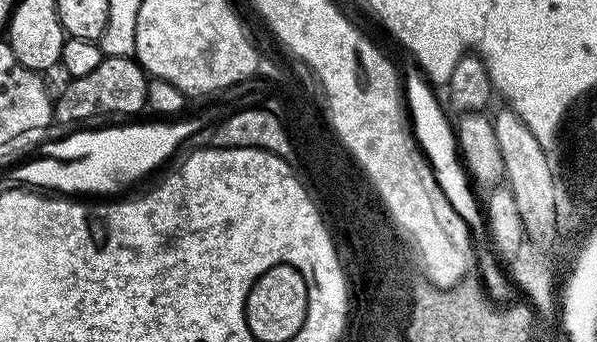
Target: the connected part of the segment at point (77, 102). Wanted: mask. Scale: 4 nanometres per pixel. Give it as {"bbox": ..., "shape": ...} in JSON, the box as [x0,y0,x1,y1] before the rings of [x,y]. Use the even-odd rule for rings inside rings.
{"bbox":[53,56,149,126],"shape":[[[104,56],[101,66],[94,68],[90,74],[83,75],[82,78],[77,78],[76,80],[68,79],[66,81],[67,85],[63,88],[63,93],[60,96],[56,95],[53,100],[53,116],[58,123],[65,124],[68,126],[74,125],[74,120],[91,120],[94,116],[127,116],[123,118],[131,118],[134,112],[144,111],[147,108],[147,81],[149,77],[146,72],[143,71],[139,61],[130,56]]]}

